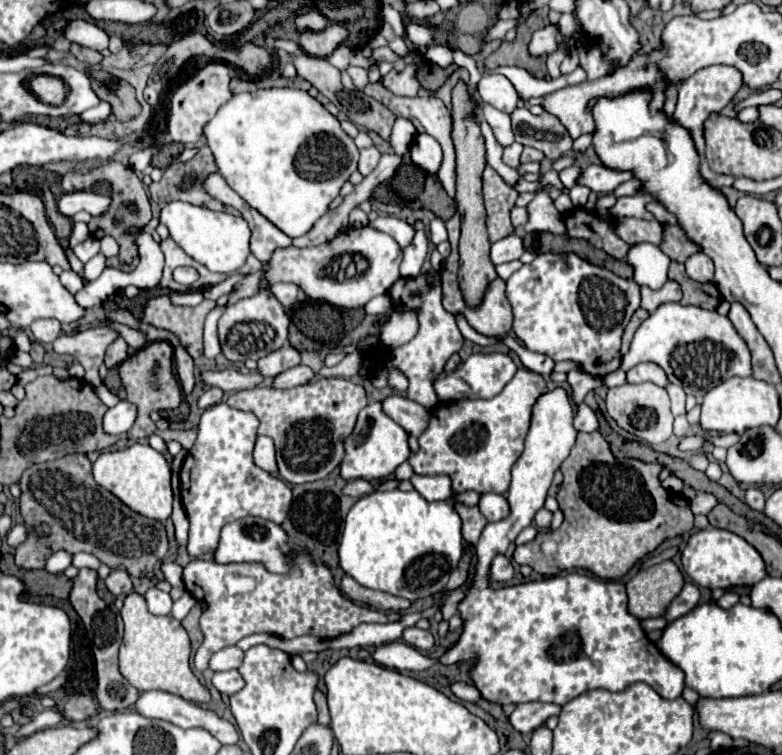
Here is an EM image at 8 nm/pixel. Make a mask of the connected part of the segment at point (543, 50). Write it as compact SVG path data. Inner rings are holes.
M554 25L538 29L530 39L530 53L534 57L538 57L538 55L548 55L548 53L556 51L556 47L558 47L556 39L554 39L556 33L558 33L558 27L554 27Z

